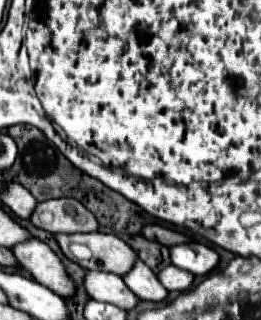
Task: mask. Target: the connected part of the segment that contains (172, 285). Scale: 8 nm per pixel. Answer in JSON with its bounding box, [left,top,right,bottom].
[159,266,193,292]

